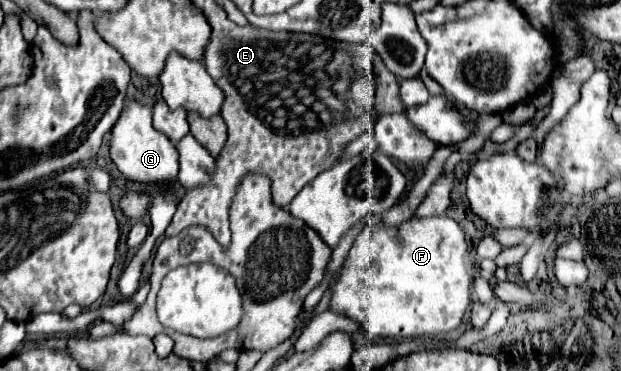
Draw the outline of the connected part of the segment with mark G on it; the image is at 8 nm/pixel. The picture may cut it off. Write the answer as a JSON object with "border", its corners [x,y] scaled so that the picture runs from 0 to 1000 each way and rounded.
{"border":[[[203,272],[203,294],[196,299],[193,321],[180,342],[180,385],[177,385],[177,423],[187,450],[200,466],[206,488],[216,493],[258,493],[258,499],[280,499],[287,488],[287,407],[283,391],[258,353],[245,342],[245,294],[222,278]]]}

